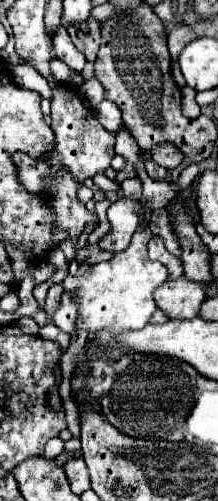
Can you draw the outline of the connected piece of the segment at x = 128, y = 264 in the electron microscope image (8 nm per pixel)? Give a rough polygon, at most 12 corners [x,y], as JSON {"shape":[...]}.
{"shape":[[149,227],[81,275],[77,329],[143,329],[167,267],[147,255]]}

